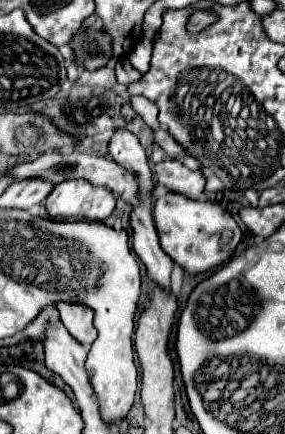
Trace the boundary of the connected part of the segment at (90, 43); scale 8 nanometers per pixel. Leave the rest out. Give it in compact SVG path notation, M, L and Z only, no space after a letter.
M82 31L72 39L72 49L76 55L76 61L86 65L88 69L98 69L104 65L110 65L110 39L102 35L102 31Z

